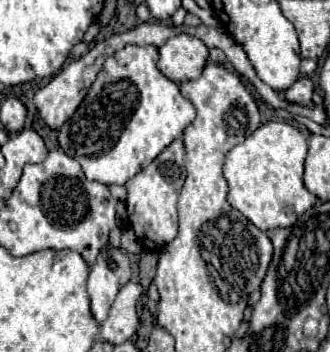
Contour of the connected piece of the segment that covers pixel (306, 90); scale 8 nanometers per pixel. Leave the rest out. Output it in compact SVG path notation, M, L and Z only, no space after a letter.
M301 76L287 92L287 102L299 104L299 106L311 106L311 96L313 96L313 82L307 76Z

